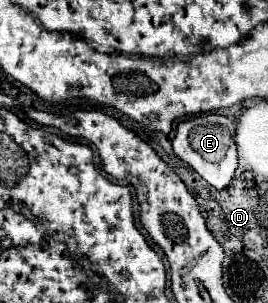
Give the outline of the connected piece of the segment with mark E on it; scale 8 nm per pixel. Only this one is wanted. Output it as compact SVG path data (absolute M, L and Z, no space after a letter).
M202 114L192 120L184 120L176 128L176 136L172 140L174 154L190 164L210 186L222 190L230 184L236 168L236 144L234 144L234 122L222 114Z

